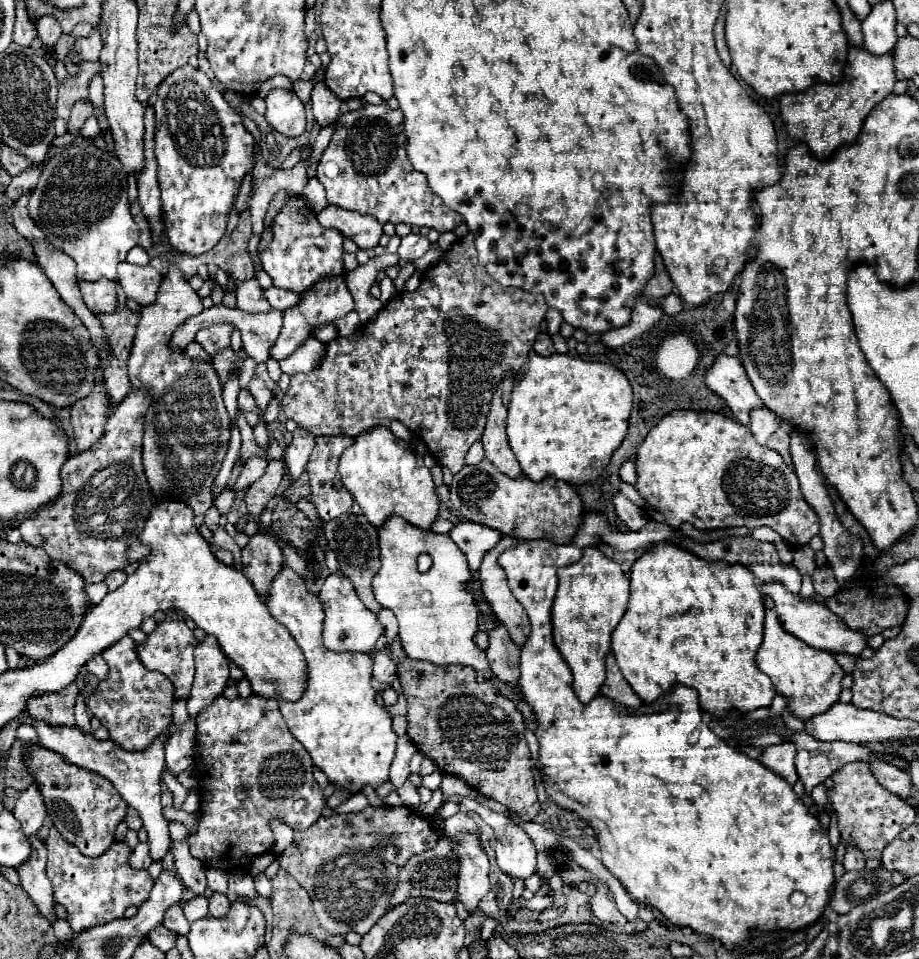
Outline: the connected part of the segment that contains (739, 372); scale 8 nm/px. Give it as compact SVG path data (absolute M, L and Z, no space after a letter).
M719 355L715 363L705 371L705 385L715 395L725 399L741 425L749 425L749 411L763 405L737 357Z

